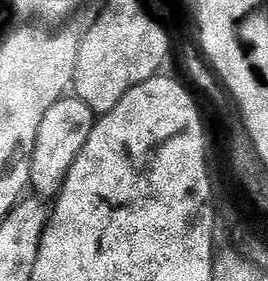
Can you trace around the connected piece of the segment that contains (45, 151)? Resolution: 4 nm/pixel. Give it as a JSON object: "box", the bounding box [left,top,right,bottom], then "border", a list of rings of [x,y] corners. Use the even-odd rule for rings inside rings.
{"box":[29,97,96,196],"border":[[[63,97],[55,101],[44,113],[39,132],[36,133],[36,145],[30,162],[29,186],[35,187],[39,196],[57,196],[64,185],[67,173],[72,169],[80,149],[88,141],[96,122],[94,110],[86,102],[77,97]]]}

